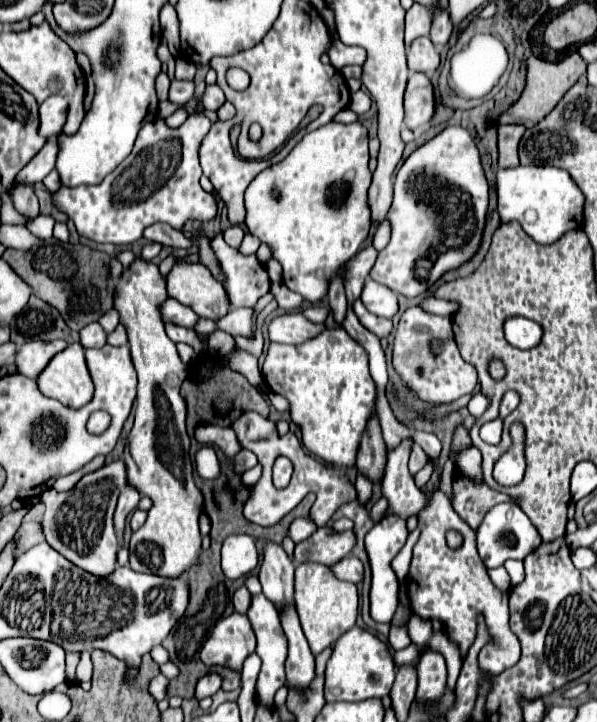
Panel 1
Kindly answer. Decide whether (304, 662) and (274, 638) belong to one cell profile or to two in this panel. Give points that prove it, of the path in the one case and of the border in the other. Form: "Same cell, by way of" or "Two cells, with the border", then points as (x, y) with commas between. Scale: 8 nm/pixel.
Two cells, with the border (278, 609), (281, 626), (283, 627), (283, 632), (285, 633), (288, 642), (288, 652), (284, 663), (286, 672), (286, 683)

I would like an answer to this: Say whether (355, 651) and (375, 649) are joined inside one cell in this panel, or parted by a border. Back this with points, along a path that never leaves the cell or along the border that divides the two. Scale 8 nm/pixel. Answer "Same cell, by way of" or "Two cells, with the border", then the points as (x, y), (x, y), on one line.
Same cell, by way of (365, 648)

